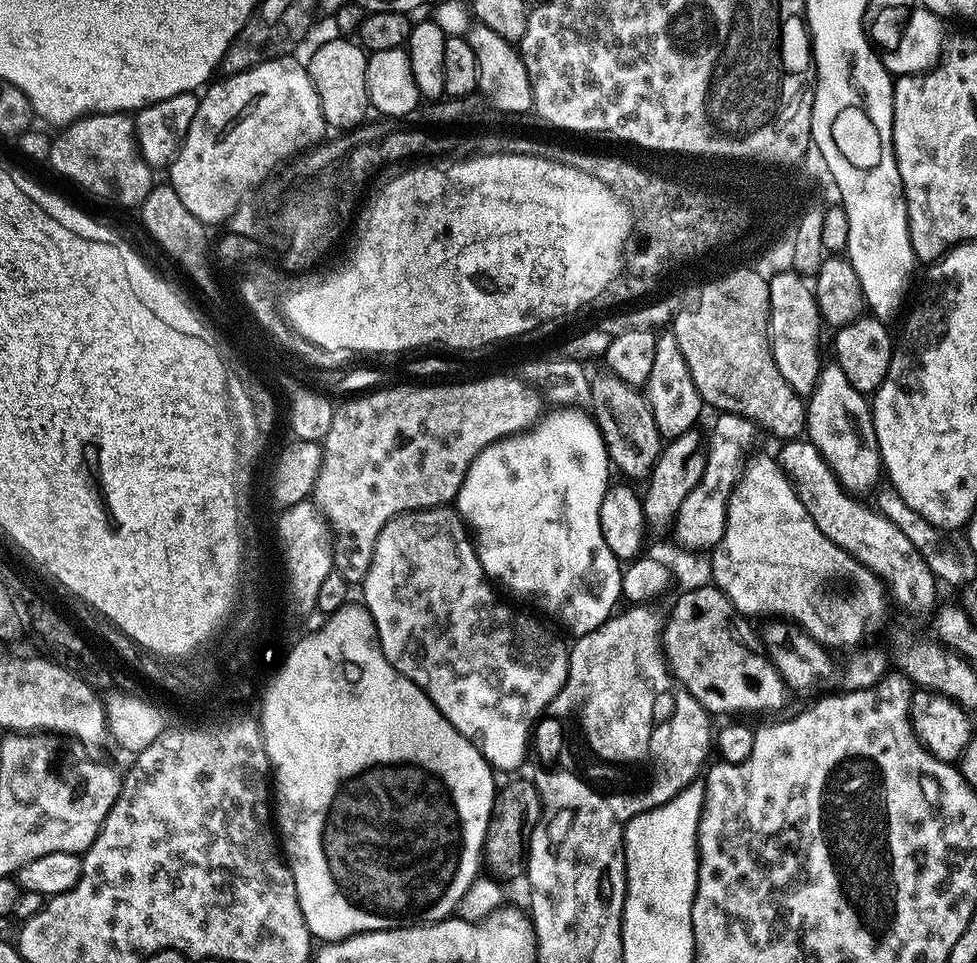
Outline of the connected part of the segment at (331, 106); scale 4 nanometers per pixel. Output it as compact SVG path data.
M336 38L320 44L306 60L308 77L318 94L318 102L322 106L324 123L329 129L352 130L363 125L369 119L370 105L366 90L366 66L369 53L360 47L352 38Z

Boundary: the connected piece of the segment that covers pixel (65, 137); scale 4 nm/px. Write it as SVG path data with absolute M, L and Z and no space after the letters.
M101 112L81 116L79 120L73 120L63 129L64 132L57 140L51 141L47 163L60 176L73 180L80 188L85 188L92 196L100 200L109 200L112 204L121 204L124 208L135 209L144 203L150 190L154 187L153 169L140 154L140 147L136 145L136 125L131 115L122 112Z

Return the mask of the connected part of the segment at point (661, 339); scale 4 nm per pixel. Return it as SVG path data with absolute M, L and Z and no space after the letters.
M670 330L661 331L656 337L654 367L650 369L646 385L646 399L664 438L680 436L695 429L699 425L700 411L705 411L706 405L700 399L698 386L694 386L694 378L690 378L690 366L686 366L686 358L682 358L682 350L678 350L678 338L674 338Z

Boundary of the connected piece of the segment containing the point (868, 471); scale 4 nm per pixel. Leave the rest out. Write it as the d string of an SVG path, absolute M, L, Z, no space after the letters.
M828 362L820 369L820 381L806 400L806 436L822 454L840 484L853 494L864 494L882 472L880 447L872 421L872 405L865 393L850 386L842 366Z

